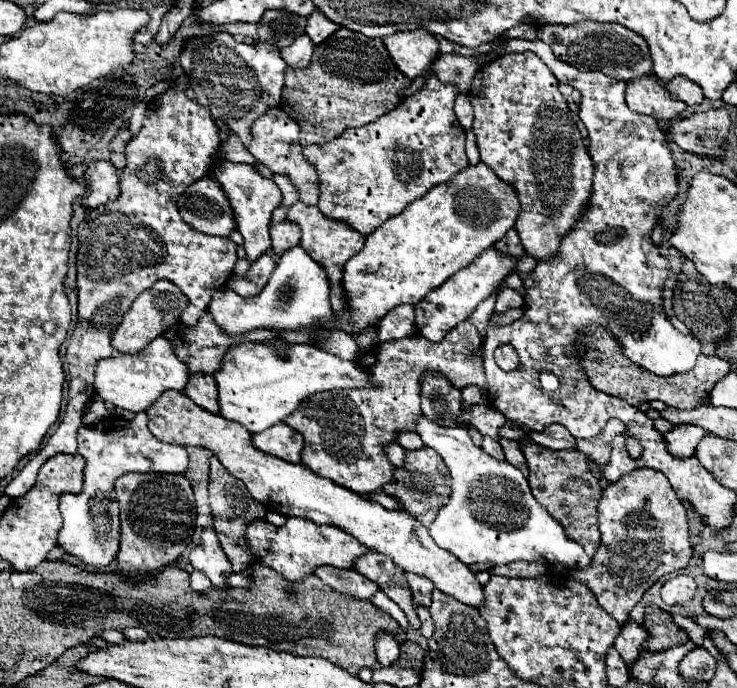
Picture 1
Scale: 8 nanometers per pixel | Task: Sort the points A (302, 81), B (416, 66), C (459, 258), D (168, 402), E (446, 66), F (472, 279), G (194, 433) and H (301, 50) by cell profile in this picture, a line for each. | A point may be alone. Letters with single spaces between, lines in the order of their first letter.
A
B
C
D G
E
F
H

